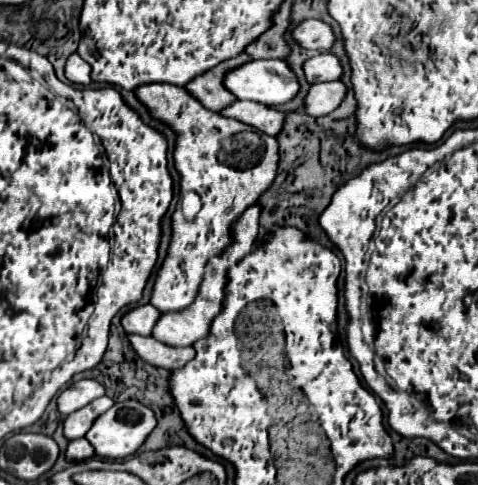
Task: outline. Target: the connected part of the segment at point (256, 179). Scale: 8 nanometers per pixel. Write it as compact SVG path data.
M145 84L135 94L151 110L153 118L163 120L177 132L175 166L181 174L181 192L197 192L203 200L203 208L193 220L177 211L173 213L171 246L153 286L151 304L161 312L179 312L193 304L205 264L233 244L233 220L245 208L257 204L261 192L273 184L279 160L277 138L235 118L209 112L185 88L173 84Z

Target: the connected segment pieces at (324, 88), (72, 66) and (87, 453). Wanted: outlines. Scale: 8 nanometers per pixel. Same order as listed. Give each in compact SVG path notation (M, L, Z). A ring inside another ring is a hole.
M341 80L313 84L307 94L305 112L311 116L327 116L335 108L339 108L345 96L347 96L347 86Z
M71 54L71 56L67 58L67 64L65 64L65 76L67 76L69 82L87 86L87 84L91 82L89 72L91 72L89 64L87 64L85 60L81 60L79 54Z
M87 438L71 440L67 450L65 450L65 458L69 462L81 462L81 460L87 460L87 458L93 458L93 456L95 456L95 448L89 444Z

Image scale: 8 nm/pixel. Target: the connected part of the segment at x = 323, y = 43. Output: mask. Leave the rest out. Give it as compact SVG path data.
M305 20L293 30L293 38L307 50L331 50L335 44L335 34L329 24L321 20Z

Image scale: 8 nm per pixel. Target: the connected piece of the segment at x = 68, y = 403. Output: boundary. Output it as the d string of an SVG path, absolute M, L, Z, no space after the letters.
M79 380L79 382L73 382L71 386L67 386L59 398L57 398L57 406L59 406L59 412L63 416L87 406L89 402L93 402L95 398L103 396L105 394L105 388L97 382L97 380Z

